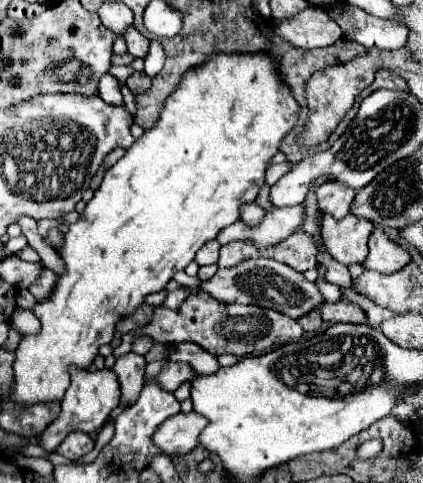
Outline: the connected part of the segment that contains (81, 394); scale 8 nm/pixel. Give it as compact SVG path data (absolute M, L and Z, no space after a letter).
M73 368L71 370L71 384L69 384L65 398L63 398L63 404L61 404L61 414L41 434L39 446L53 452L69 432L87 432L89 434L89 432L101 430L101 426L107 422L111 410L119 406L119 396L121 396L119 382L117 382L117 376L113 374L113 370L105 368L105 370L87 372L87 370Z

